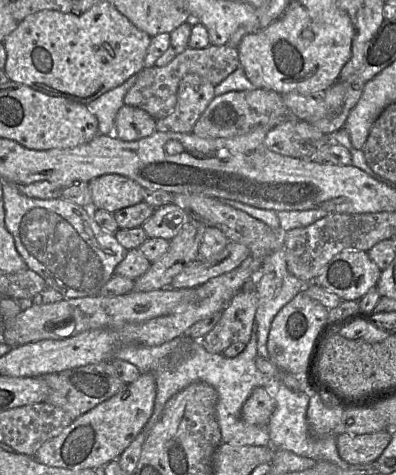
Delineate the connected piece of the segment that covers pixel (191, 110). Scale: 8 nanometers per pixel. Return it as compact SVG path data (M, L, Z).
M197 74L185 75L179 83L173 112L157 120L156 131L192 133L197 120L215 97L214 87Z

